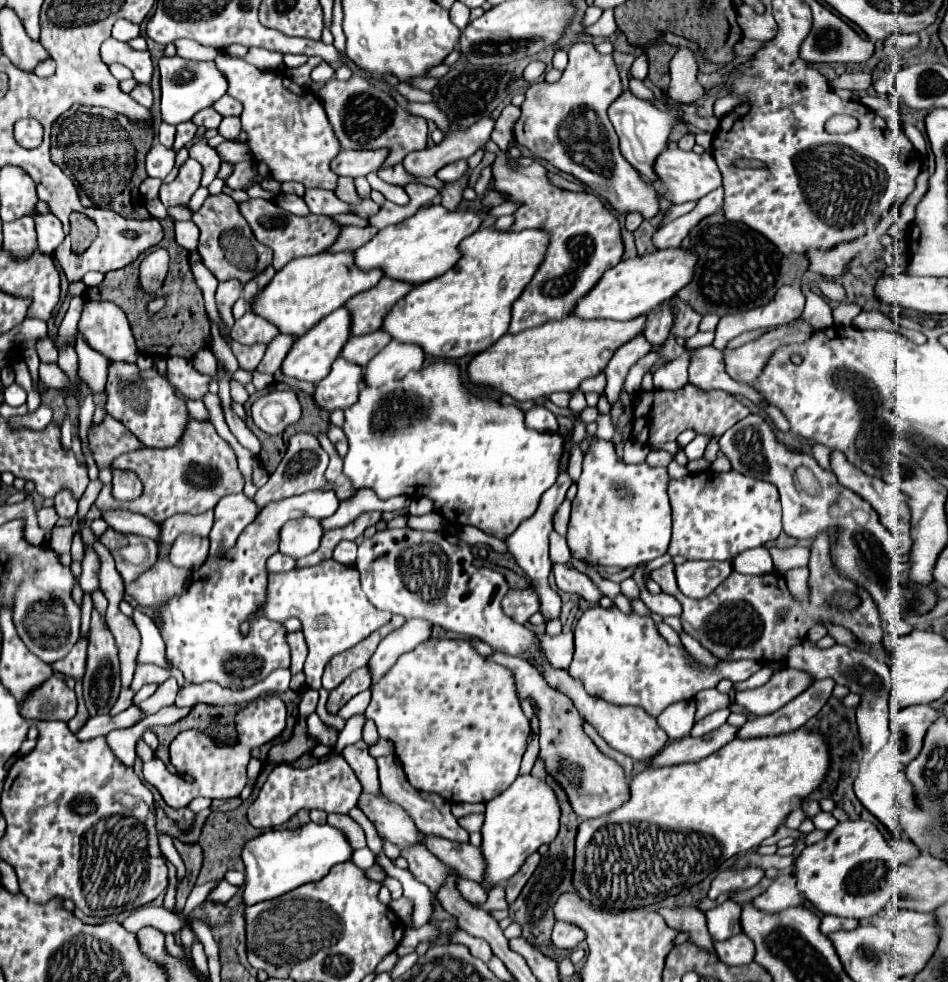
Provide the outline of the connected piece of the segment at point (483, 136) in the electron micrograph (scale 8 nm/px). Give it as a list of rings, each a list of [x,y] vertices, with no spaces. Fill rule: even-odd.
[[[481,117],[465,131],[451,131],[449,135],[445,135],[441,145],[409,153],[403,159],[403,167],[413,175],[435,175],[441,167],[459,159],[469,159],[477,149],[481,149],[489,141],[493,125],[493,117]]]

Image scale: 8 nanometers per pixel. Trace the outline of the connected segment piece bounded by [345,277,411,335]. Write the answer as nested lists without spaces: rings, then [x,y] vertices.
[[[383,277],[377,287],[355,295],[345,303],[349,313],[353,315],[353,327],[351,335],[367,335],[381,327],[383,315],[391,309],[391,305],[407,295],[411,289],[409,283],[401,283],[395,279]]]

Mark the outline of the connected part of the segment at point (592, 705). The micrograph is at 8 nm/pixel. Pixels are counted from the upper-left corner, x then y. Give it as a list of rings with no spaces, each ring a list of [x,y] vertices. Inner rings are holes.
[[[545,671],[543,679],[549,683],[549,687],[565,693],[573,701],[573,705],[579,709],[583,719],[587,723],[591,723],[595,727],[595,731],[613,749],[633,757],[635,761],[647,761],[669,741],[669,737],[665,735],[665,731],[661,731],[661,727],[653,715],[649,715],[647,711],[641,711],[641,707],[615,707],[613,703],[605,703],[605,699],[593,699],[593,695],[589,695],[585,691],[585,687],[581,687],[581,683],[577,683],[577,679],[573,679],[569,675],[569,671]]]

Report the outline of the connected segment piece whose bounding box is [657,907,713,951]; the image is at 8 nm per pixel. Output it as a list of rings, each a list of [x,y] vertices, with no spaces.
[[[693,907],[661,908],[657,912],[663,916],[667,927],[673,927],[679,933],[689,933],[689,941],[697,943],[699,947],[705,947],[707,951],[713,951],[713,941],[705,927],[705,915],[699,909],[693,909]]]

